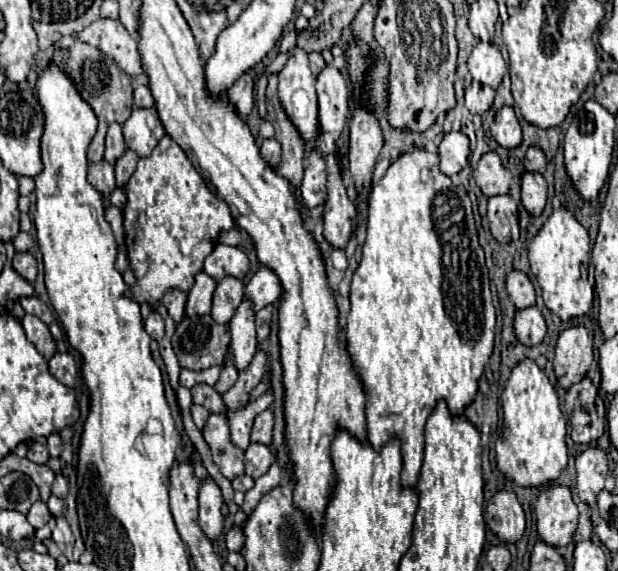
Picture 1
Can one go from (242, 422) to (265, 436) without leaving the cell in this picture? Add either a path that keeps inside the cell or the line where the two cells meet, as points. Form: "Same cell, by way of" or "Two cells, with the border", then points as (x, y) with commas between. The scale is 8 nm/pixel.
Two cells, with the border (251, 444), (250, 436), (256, 416), (259, 416), (262, 412), (264, 412), (264, 410), (269, 409)

